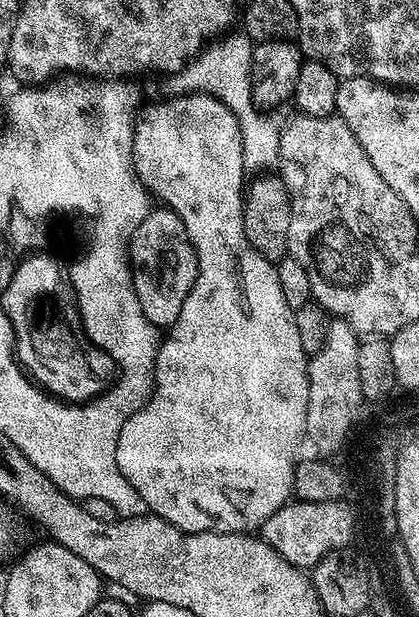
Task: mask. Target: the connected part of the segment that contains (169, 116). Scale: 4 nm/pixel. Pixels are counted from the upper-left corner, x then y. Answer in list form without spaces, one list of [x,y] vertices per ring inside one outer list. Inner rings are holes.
[[[188,94],[184,97],[172,97],[170,100],[163,100],[160,106],[151,106],[147,110],[147,122],[140,121],[137,126],[136,140],[134,142],[134,169],[137,171],[138,177],[141,179],[147,190],[157,199],[160,198],[160,203],[165,204],[166,209],[174,210],[175,215],[183,222],[183,227],[187,233],[187,239],[191,242],[191,246],[195,250],[195,259],[199,265],[199,275],[195,277],[193,288],[183,298],[183,307],[177,316],[175,323],[166,331],[165,337],[160,341],[159,352],[156,356],[155,362],[155,378],[153,381],[153,389],[150,397],[143,407],[135,415],[133,415],[120,430],[120,436],[117,440],[116,460],[120,472],[124,474],[125,480],[133,486],[140,493],[141,499],[147,505],[148,511],[156,518],[163,518],[166,522],[173,523],[177,528],[181,528],[187,534],[200,534],[203,530],[216,530],[219,534],[250,534],[258,531],[265,524],[265,520],[269,520],[269,516],[273,516],[273,512],[277,512],[283,506],[287,505],[289,499],[293,494],[293,487],[297,482],[297,457],[295,453],[299,450],[299,441],[302,443],[305,438],[305,431],[307,428],[307,405],[309,404],[309,384],[307,383],[307,364],[309,361],[308,355],[303,353],[301,348],[301,336],[297,336],[297,324],[295,323],[294,313],[289,308],[289,304],[285,300],[285,292],[281,292],[281,280],[279,279],[279,271],[276,263],[265,260],[265,256],[261,256],[261,252],[257,252],[253,248],[253,244],[245,234],[245,224],[243,223],[243,203],[245,201],[245,178],[243,182],[243,172],[245,173],[245,165],[243,163],[243,131],[239,126],[239,119],[237,119],[234,111],[226,106],[224,102],[217,98],[211,97],[208,94]]]

